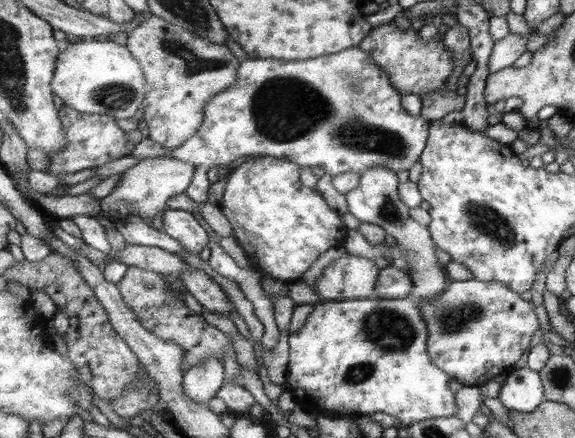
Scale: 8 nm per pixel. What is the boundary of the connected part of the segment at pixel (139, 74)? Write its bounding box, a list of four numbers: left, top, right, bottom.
[51,37,147,118]

